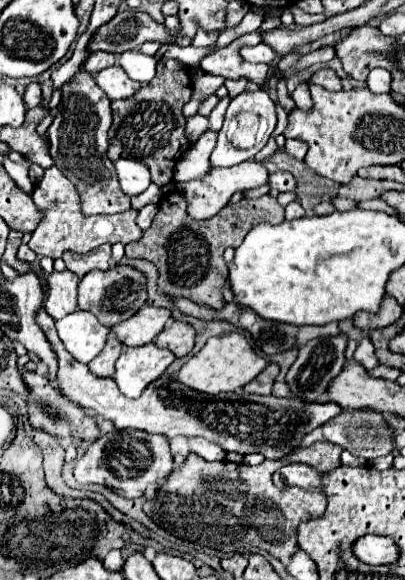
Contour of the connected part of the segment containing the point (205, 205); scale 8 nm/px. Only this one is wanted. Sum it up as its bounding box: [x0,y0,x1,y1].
[176,161,268,219]

